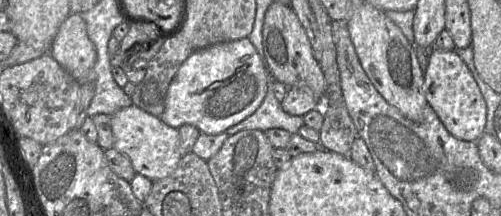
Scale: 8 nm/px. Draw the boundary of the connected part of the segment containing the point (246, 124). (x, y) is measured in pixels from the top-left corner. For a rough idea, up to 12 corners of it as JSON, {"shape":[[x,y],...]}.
{"shape":[[270,76],[267,93],[258,109],[229,127],[231,136],[245,129],[271,128],[298,133],[303,118],[282,109],[274,96]]}

